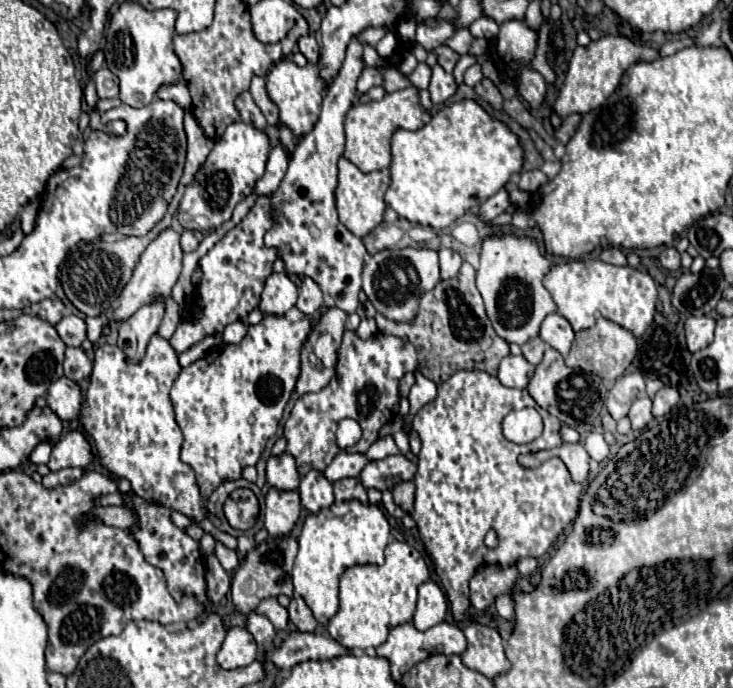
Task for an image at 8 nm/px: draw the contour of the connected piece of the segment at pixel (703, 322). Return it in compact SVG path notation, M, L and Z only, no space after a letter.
M688 317L686 319L684 323L686 341L692 353L708 347L714 341L714 325L716 321L712 317Z

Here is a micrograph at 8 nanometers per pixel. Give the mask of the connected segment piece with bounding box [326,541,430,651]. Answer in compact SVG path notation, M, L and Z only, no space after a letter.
M392 541L386 547L384 565L354 565L340 577L340 609L328 621L326 631L346 649L370 649L386 641L390 627L402 625L414 617L418 585L430 577L424 557L404 541Z

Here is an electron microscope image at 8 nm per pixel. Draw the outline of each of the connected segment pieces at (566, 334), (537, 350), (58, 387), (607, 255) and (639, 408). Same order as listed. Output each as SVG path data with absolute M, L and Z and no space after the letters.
M550 313L542 321L540 337L548 345L552 345L554 349L558 349L562 355L566 355L570 351L572 341L574 341L574 329L572 329L572 325L560 313Z
M534 337L534 339L530 339L530 341L522 347L522 355L524 355L532 365L538 365L538 363L542 361L544 347L546 347L546 343L544 343L540 337Z
M60 377L54 381L46 393L46 403L48 407L62 419L62 421L72 421L78 417L78 407L82 401L80 387L68 379Z
M606 247L606 249L602 249L600 259L606 261L606 263L612 263L612 265L626 265L626 257L624 257L622 249L618 249L618 247Z
M640 397L632 403L628 417L630 417L631 427L634 431L644 429L650 423L650 419L652 419L650 409L652 409L652 399L650 397Z

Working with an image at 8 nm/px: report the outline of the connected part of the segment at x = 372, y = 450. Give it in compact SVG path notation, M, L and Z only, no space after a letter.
M390 435L379 437L366 452L369 461L383 459L388 455L398 454L398 450L393 438Z

